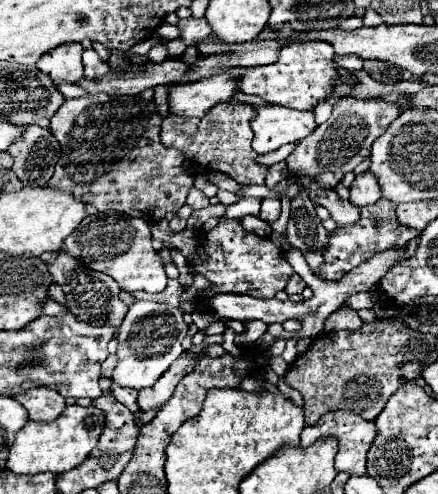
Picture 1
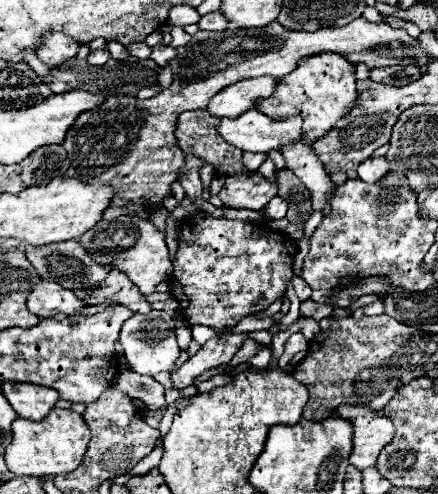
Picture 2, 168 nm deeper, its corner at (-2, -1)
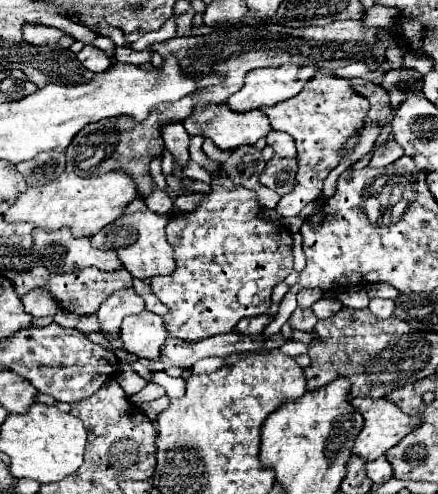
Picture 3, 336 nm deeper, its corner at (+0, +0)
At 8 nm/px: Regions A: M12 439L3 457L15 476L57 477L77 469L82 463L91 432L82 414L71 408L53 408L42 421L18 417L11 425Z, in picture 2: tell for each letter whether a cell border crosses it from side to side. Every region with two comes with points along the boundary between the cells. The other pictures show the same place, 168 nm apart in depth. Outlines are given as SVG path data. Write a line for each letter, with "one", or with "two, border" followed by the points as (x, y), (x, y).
A: one

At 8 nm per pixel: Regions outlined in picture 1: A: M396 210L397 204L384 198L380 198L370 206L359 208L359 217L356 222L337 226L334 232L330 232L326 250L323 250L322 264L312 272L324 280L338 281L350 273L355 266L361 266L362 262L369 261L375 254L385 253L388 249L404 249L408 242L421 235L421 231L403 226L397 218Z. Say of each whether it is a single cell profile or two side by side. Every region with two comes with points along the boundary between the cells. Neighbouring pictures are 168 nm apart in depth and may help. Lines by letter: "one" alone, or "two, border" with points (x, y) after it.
A: one

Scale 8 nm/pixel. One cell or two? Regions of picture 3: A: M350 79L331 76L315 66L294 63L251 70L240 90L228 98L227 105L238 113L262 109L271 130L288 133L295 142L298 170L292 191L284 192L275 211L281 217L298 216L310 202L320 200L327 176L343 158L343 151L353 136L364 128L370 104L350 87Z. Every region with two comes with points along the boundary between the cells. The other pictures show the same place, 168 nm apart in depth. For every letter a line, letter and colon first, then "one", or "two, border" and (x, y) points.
A: two, border (318, 70), (296, 95), (278, 101), (273, 105), (264, 105), (261, 108)

